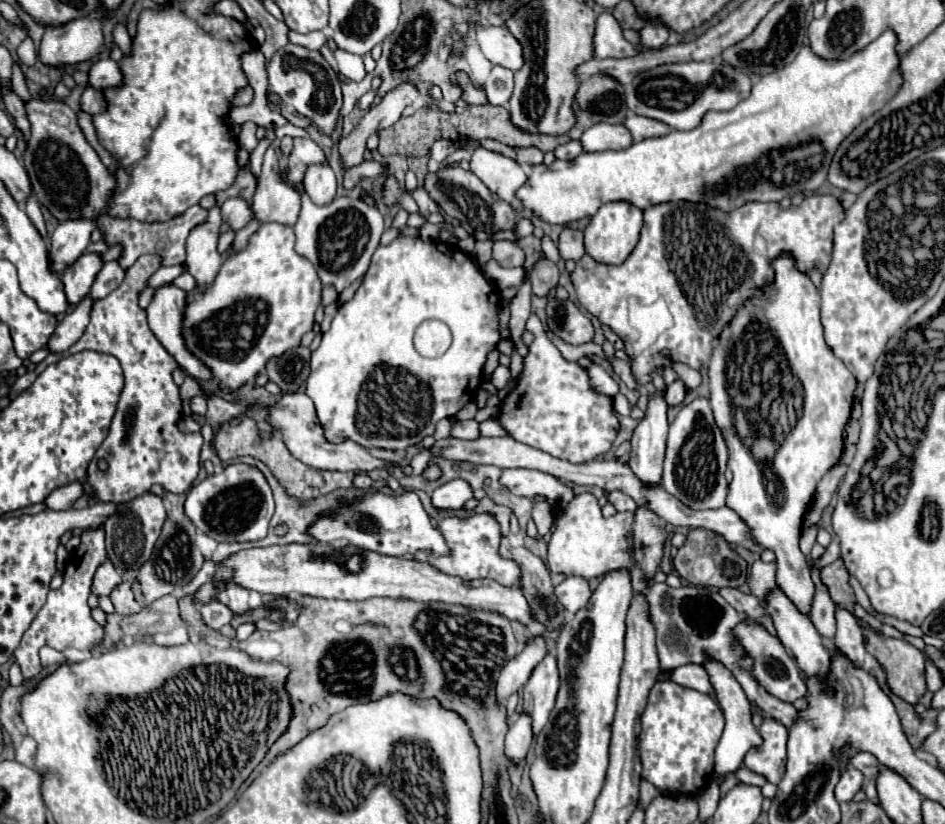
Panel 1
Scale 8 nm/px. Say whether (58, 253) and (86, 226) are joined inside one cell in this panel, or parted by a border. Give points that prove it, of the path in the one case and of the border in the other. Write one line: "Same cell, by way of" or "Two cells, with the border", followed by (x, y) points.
Same cell, by way of (76, 247)

